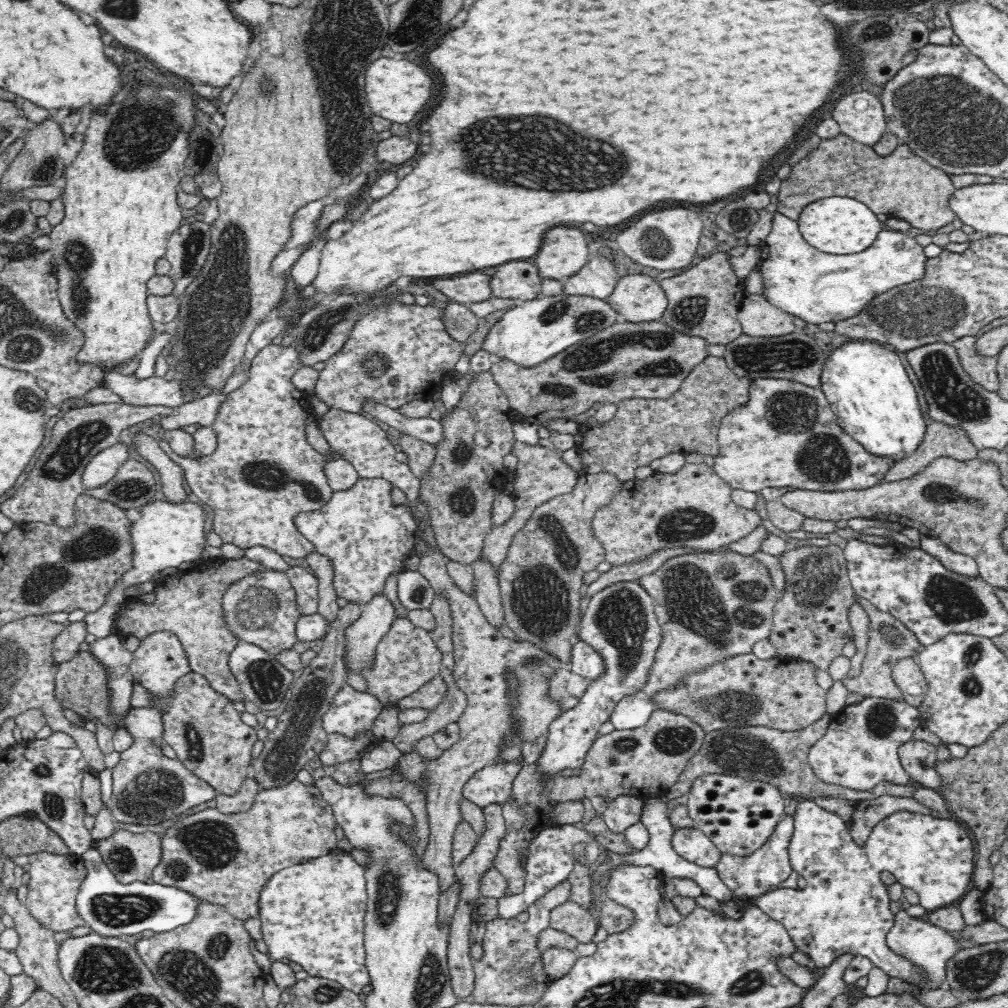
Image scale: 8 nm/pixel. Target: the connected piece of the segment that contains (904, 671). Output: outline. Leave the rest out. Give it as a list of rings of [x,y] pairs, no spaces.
[[[905,658],[898,663],[891,673],[893,681],[902,691],[904,701],[912,707],[918,707],[927,692],[925,676],[912,658]]]

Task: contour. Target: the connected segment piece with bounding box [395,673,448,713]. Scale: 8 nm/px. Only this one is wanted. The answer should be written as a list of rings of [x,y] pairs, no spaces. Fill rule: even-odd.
[[[438,673],[435,677],[432,677],[432,680],[426,682],[422,688],[400,699],[395,706],[399,711],[423,708],[431,713],[444,702],[446,696],[448,696],[448,683]]]

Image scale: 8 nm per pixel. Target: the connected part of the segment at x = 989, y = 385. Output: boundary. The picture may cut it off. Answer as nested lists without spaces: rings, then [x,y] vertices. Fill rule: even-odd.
[[[976,335],[964,336],[955,340],[952,345],[956,349],[963,369],[973,378],[976,384],[988,392],[996,393],[999,390],[997,377],[997,356],[982,355],[976,349]]]

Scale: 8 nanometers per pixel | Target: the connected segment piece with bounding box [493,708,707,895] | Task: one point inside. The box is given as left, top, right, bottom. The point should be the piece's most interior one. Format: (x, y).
(644, 762)

